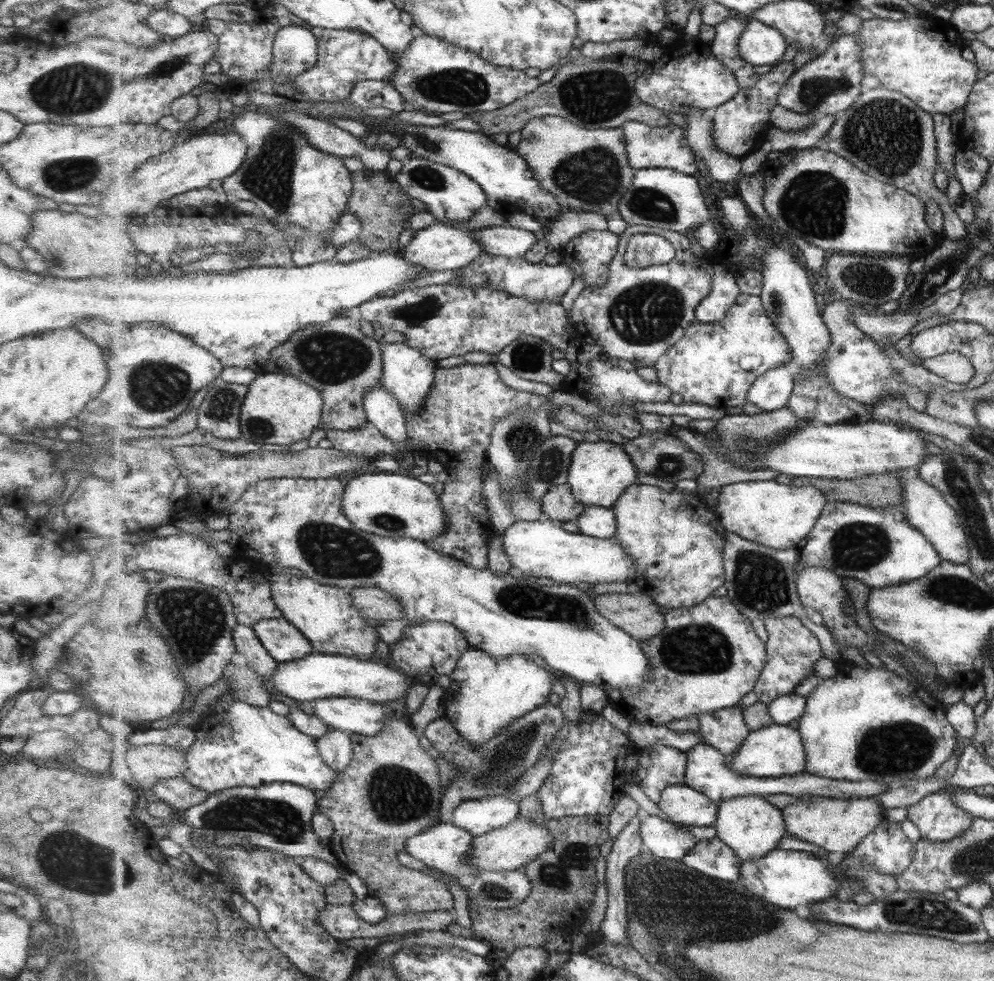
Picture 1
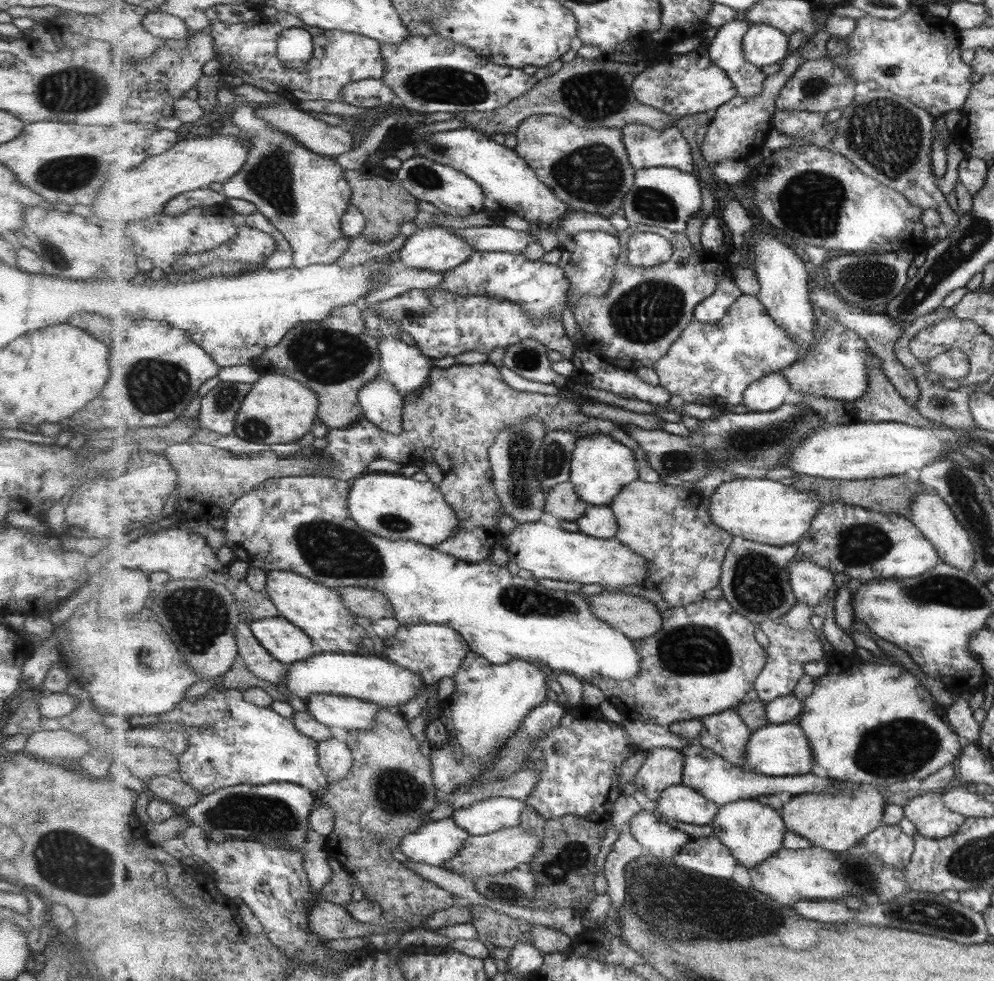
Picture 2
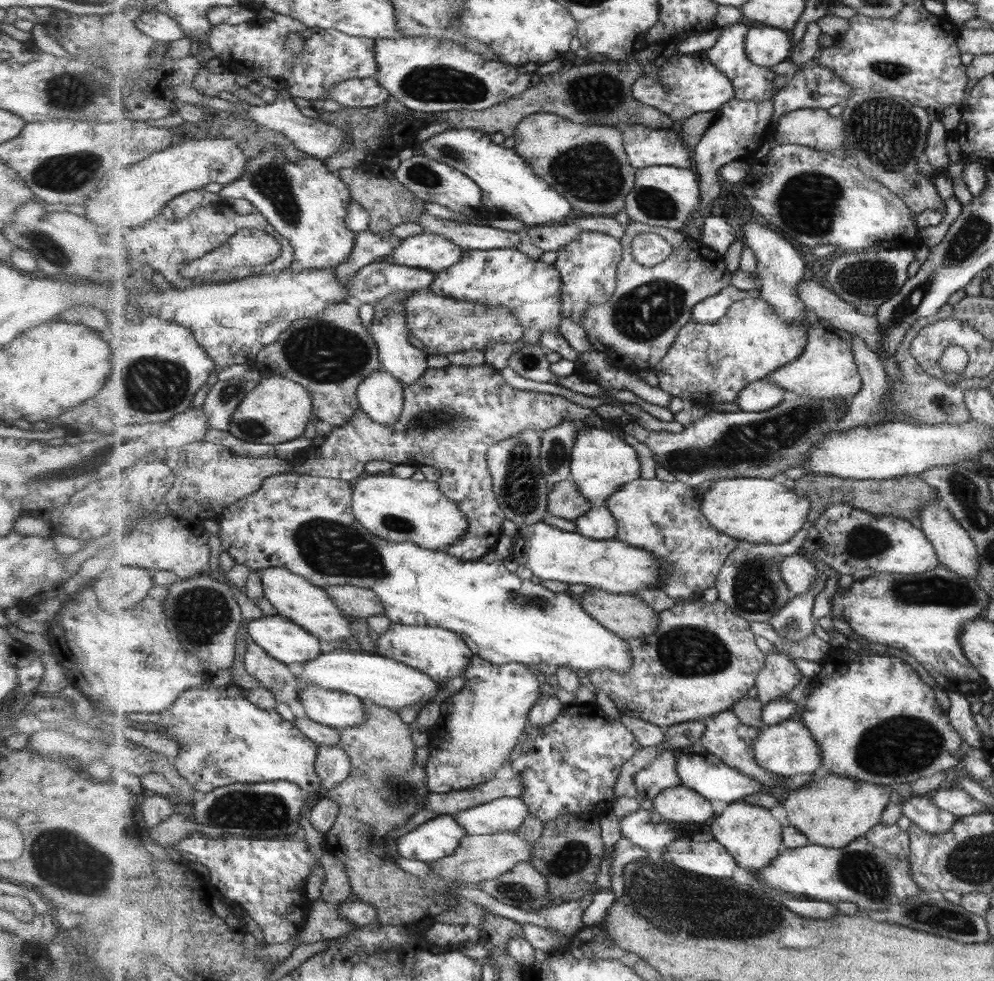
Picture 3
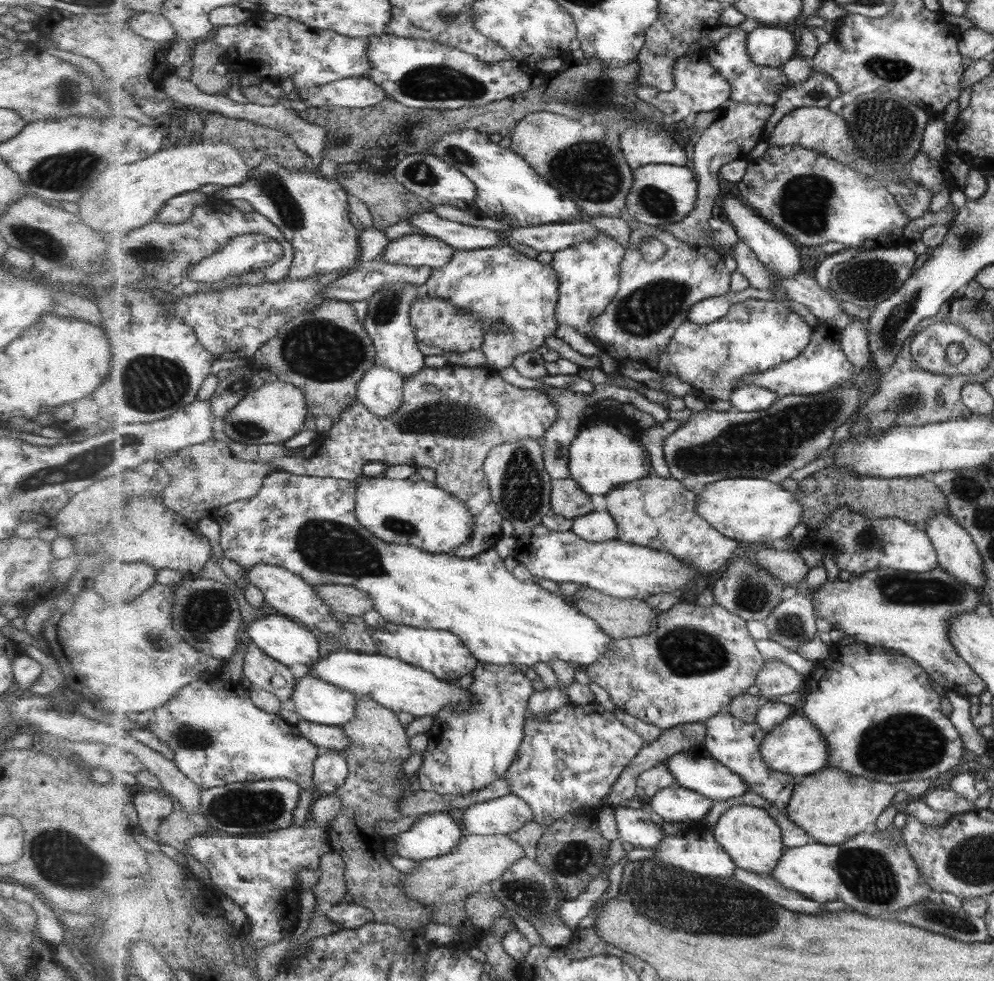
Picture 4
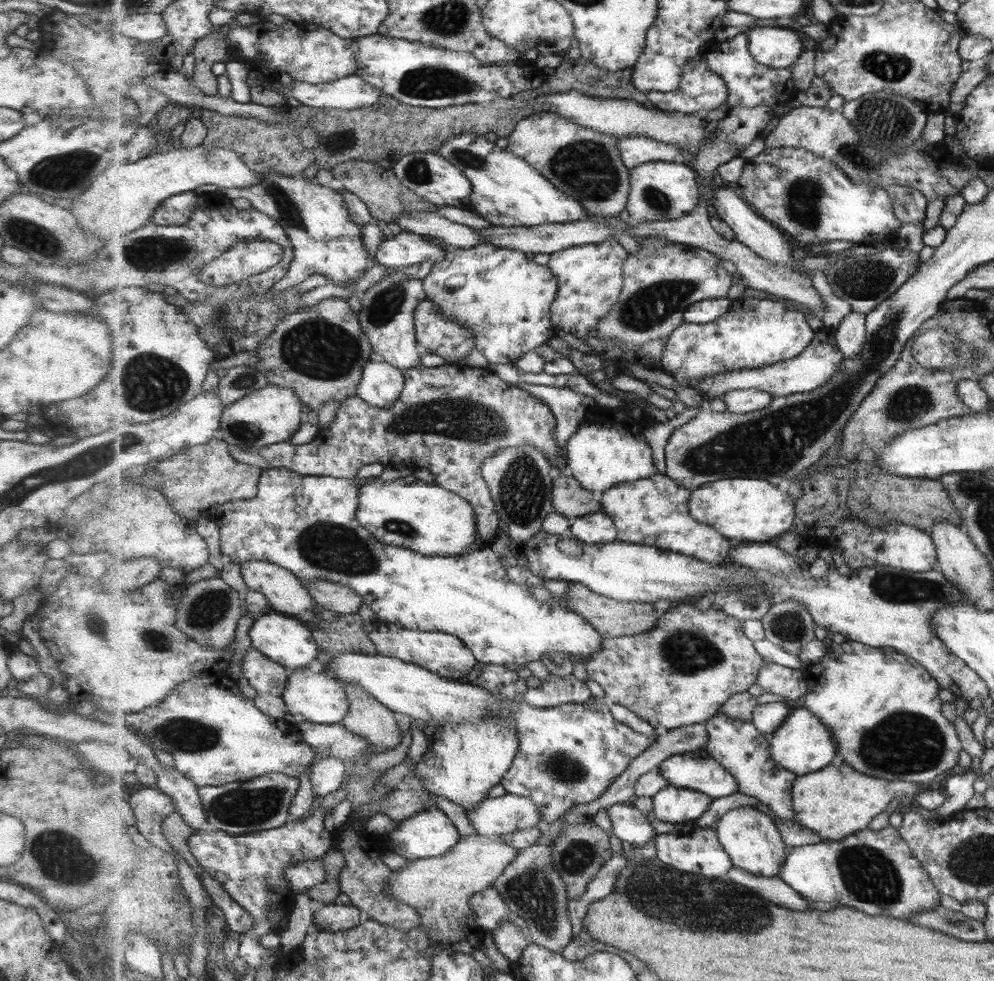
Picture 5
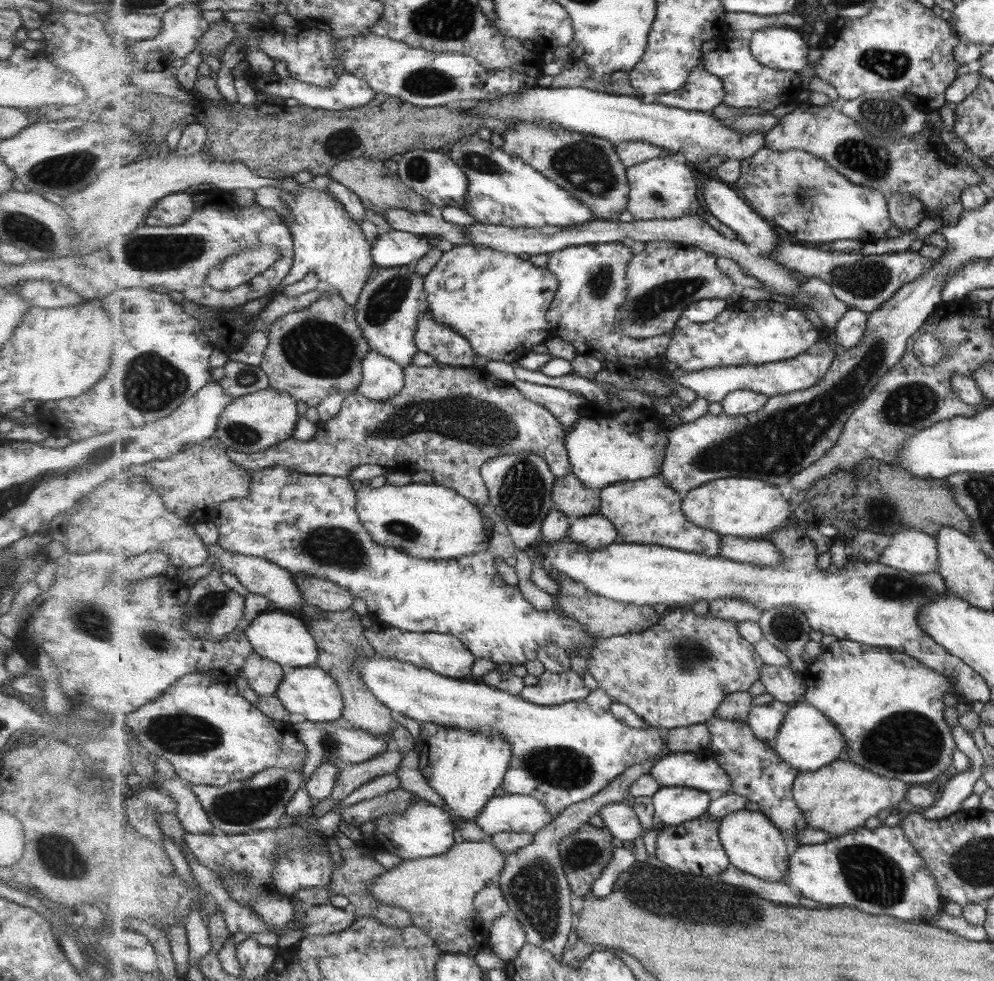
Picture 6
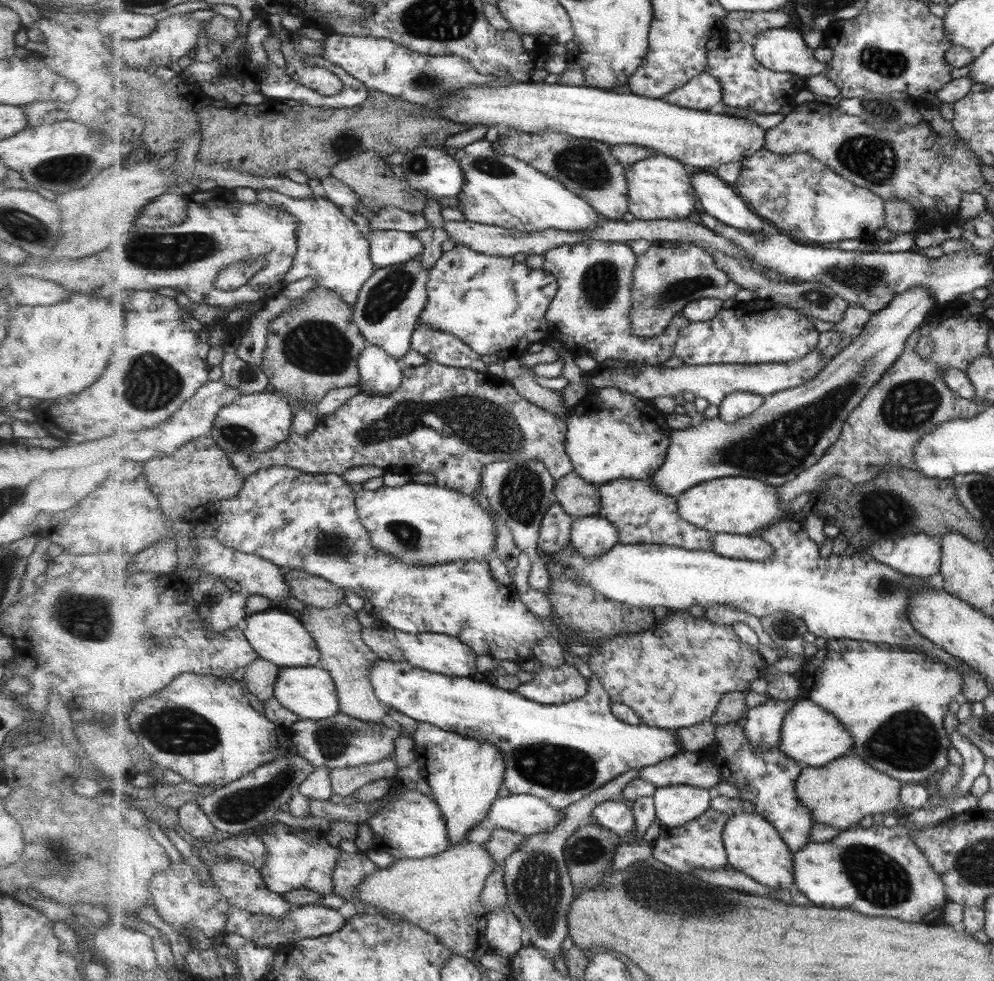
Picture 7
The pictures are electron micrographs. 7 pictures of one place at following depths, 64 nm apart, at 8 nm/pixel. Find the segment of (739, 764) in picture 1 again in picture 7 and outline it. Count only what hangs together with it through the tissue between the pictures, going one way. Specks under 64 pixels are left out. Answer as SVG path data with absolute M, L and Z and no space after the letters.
M803 698L796 700L794 707L785 715L783 721L781 745L782 750L789 758L807 766L827 766L842 756L851 754L855 748L855 738L847 726L831 711L815 704L813 700Z

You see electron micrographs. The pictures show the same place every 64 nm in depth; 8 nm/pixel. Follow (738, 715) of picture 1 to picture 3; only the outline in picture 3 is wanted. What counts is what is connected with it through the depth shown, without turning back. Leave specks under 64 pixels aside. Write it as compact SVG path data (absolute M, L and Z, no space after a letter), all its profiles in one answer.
M731 710L720 712L704 720L706 731L703 734L703 738L700 740L699 747L705 747L709 752L725 761L731 768L743 771L745 775L755 777L755 779L765 783L765 790L761 792L767 792L777 798L781 803L791 790L789 788L783 788L783 786L777 786L777 779L781 779L781 774L770 773L769 770L765 770L757 758L755 758L755 739L759 737L761 728L755 728L749 724L745 724L736 714Z

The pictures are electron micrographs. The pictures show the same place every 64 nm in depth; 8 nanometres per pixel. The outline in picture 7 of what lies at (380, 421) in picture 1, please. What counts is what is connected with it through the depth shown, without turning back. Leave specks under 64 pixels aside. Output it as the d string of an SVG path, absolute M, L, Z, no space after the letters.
M371 342L358 361L360 389L371 395L389 395L403 385L403 364Z

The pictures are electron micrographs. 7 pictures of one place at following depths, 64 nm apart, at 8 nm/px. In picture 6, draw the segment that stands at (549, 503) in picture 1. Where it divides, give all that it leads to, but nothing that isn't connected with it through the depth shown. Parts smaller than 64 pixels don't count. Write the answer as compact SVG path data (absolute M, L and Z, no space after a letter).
M573 473L557 478L553 494L557 508L572 519L601 512L600 489L587 486Z

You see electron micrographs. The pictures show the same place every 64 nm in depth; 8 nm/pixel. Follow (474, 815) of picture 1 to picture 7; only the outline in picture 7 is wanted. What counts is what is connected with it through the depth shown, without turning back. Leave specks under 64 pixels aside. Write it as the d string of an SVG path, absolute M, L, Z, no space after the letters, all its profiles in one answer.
M510 793L491 806L483 825L490 831L503 828L529 837L552 832L564 815L564 811L556 810L545 799L536 798L532 794Z

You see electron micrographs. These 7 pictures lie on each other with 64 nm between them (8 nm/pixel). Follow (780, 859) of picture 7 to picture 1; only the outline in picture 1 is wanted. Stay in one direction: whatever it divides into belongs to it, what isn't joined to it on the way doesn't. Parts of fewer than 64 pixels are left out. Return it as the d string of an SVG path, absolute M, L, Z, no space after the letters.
M763 795L733 798L718 806L718 821L715 824L717 838L729 845L742 862L758 860L777 849L786 835L786 820L782 810L765 800Z

